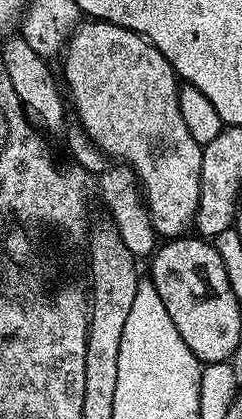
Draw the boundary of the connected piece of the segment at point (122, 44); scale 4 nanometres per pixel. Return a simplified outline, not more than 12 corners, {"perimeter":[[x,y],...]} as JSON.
{"perimeter":[[141,33],[65,46],[85,133],[140,178],[162,239],[194,225],[202,146]]}

